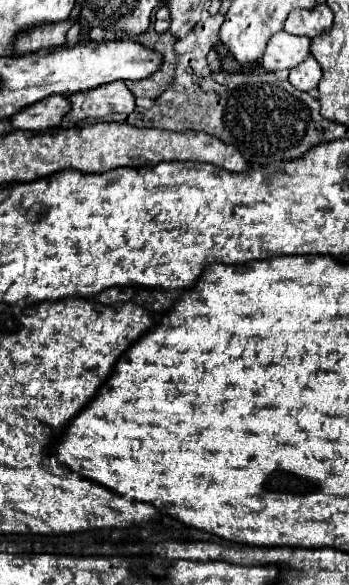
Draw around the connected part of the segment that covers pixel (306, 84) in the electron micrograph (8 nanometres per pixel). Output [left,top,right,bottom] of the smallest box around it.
[289,56,323,92]

